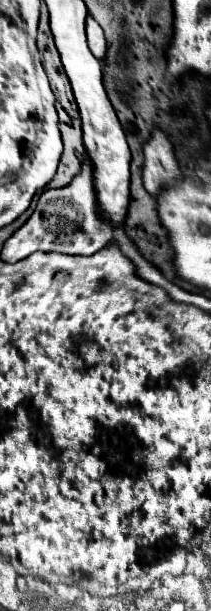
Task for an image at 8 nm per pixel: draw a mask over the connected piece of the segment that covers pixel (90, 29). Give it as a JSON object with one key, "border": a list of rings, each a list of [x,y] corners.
{"border":[[[87,17],[87,43],[89,43],[89,49],[95,53],[95,55],[103,55],[105,51],[105,35],[103,35],[103,29],[97,25],[97,21],[93,17]]]}

